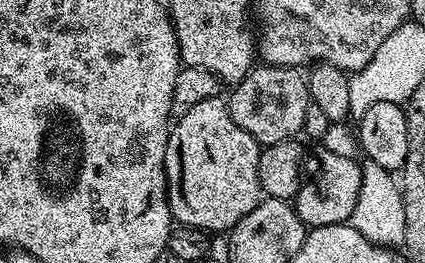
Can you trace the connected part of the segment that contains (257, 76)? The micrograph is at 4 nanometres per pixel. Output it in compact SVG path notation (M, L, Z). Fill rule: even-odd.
M256 64L242 79L234 82L235 89L227 101L227 109L231 113L233 123L241 127L241 131L249 131L253 139L260 147L290 141L298 138L303 133L303 116L308 105L311 104L311 96L307 94L307 78L298 68L289 65Z

